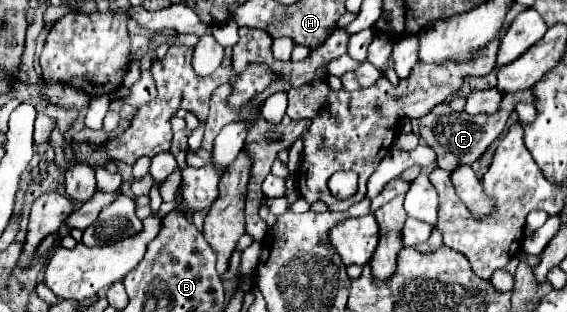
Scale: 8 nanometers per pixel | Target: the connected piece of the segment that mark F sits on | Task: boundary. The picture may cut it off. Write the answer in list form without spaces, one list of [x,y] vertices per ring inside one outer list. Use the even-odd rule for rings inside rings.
[[[526,88],[522,92],[508,92],[506,96],[502,96],[498,112],[492,114],[492,116],[490,114],[470,116],[464,110],[462,112],[454,112],[446,102],[442,102],[442,104],[434,106],[430,114],[420,118],[420,136],[436,152],[438,166],[442,170],[454,172],[454,168],[458,168],[458,164],[470,164],[472,166],[486,152],[486,148],[502,134],[508,116],[514,112],[516,104],[520,104],[520,102],[534,104],[532,88]]]

